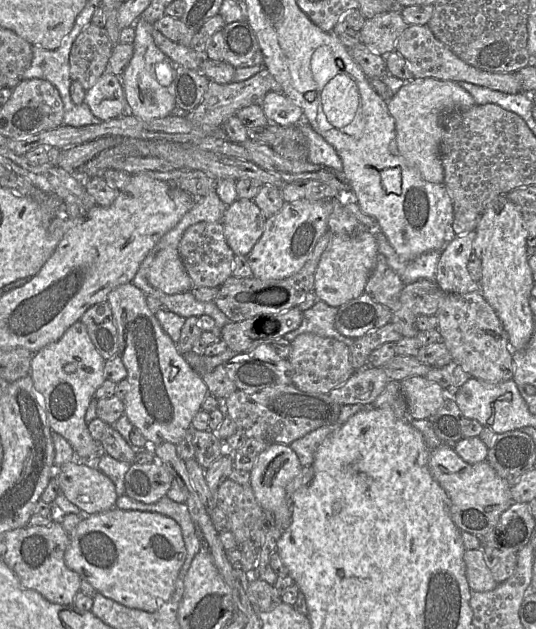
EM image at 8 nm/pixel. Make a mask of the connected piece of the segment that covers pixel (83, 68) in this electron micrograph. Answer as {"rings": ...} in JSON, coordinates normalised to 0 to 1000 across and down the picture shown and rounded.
{"rings":[[[168,37],[144,57],[131,87],[131,122],[166,143],[196,114],[211,72],[200,49]]]}

